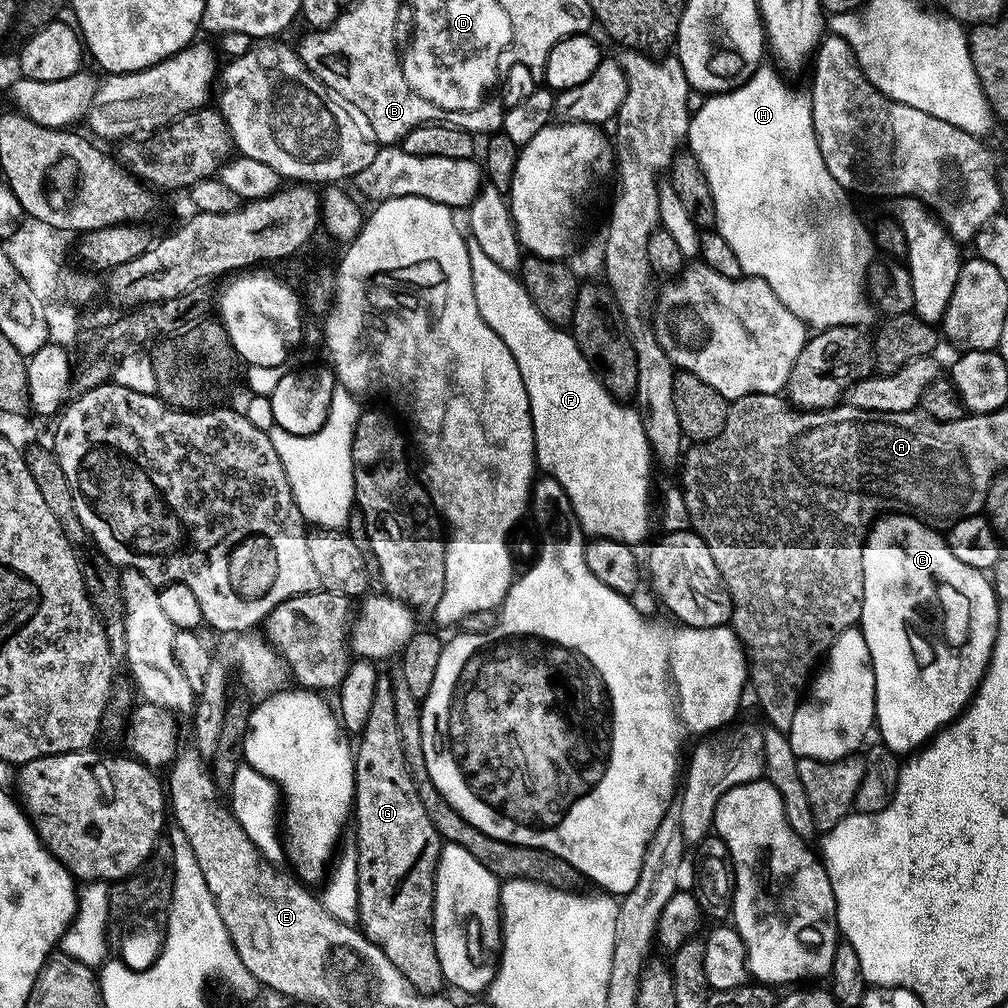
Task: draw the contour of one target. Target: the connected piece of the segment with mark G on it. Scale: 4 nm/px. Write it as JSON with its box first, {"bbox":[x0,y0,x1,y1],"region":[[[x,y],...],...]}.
{"bbox":[354,674,446,996],"region":[[[388,674],[377,675],[376,689],[374,690],[374,702],[370,706],[370,712],[366,714],[366,724],[363,730],[358,733],[358,740],[354,748],[354,763],[356,766],[356,795],[354,797],[354,824],[356,820],[356,873],[354,873],[354,879],[356,882],[356,910],[358,913],[358,927],[363,932],[364,937],[370,941],[374,946],[378,946],[382,950],[382,954],[386,954],[386,958],[390,958],[390,962],[394,962],[394,966],[398,966],[398,970],[406,978],[406,982],[410,982],[410,986],[414,986],[414,990],[421,996],[435,996],[443,993],[446,988],[446,981],[442,974],[442,962],[438,962],[438,950],[436,949],[436,939],[434,938],[434,930],[432,929],[432,922],[436,914],[436,863],[440,860],[440,850],[442,847],[442,841],[438,830],[434,830],[434,822],[430,822],[430,814],[426,814],[426,806],[422,806],[422,798],[418,798],[418,790],[414,790],[414,782],[410,778],[408,773],[408,767],[406,766],[406,758],[402,754],[402,738],[398,738],[398,721],[394,715],[394,690],[392,689],[392,677]]]}

